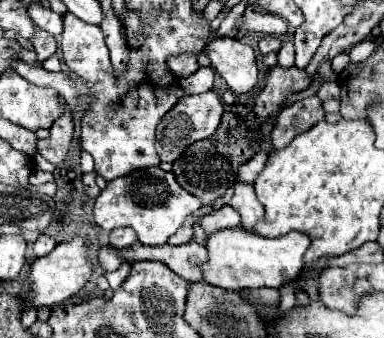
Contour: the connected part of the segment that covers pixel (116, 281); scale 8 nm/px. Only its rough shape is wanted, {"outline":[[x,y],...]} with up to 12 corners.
{"outline":[[124,262],[118,270],[108,272],[106,280],[112,290],[118,290],[130,272]]}

